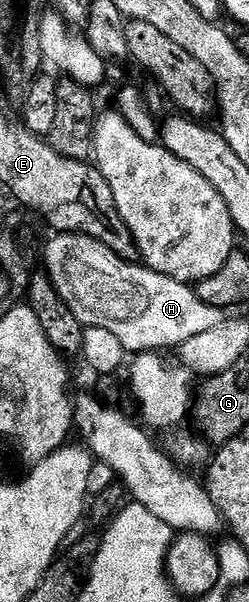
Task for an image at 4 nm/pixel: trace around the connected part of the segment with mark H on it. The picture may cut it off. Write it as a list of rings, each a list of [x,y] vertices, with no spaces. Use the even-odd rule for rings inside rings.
[[[62,232],[51,237],[53,240],[44,248],[44,268],[52,288],[66,302],[68,309],[78,318],[78,322],[88,327],[101,327],[116,335],[122,342],[125,353],[160,352],[164,348],[179,349],[194,334],[206,334],[206,330],[214,330],[224,323],[226,316],[214,306],[206,306],[196,297],[195,291],[180,280],[170,278],[166,274],[158,274],[140,262],[123,260],[114,250],[102,246],[94,238],[86,238],[82,234]]]

